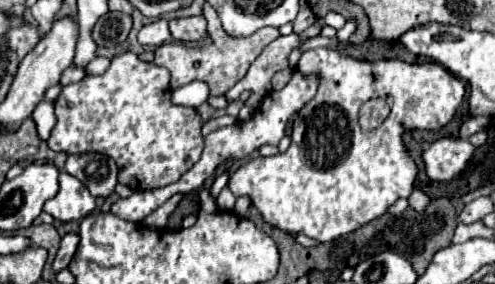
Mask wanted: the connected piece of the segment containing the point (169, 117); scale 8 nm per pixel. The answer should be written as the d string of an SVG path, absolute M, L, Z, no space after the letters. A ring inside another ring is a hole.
M132 52L112 58L104 74L86 76L76 84L64 86L56 100L56 118L58 122L46 140L52 150L66 154L100 152L110 156L118 166L118 182L132 190L154 190L178 182L180 176L198 162L204 150L204 138L200 132L202 120L198 112L170 102L170 72L152 62L138 60Z

